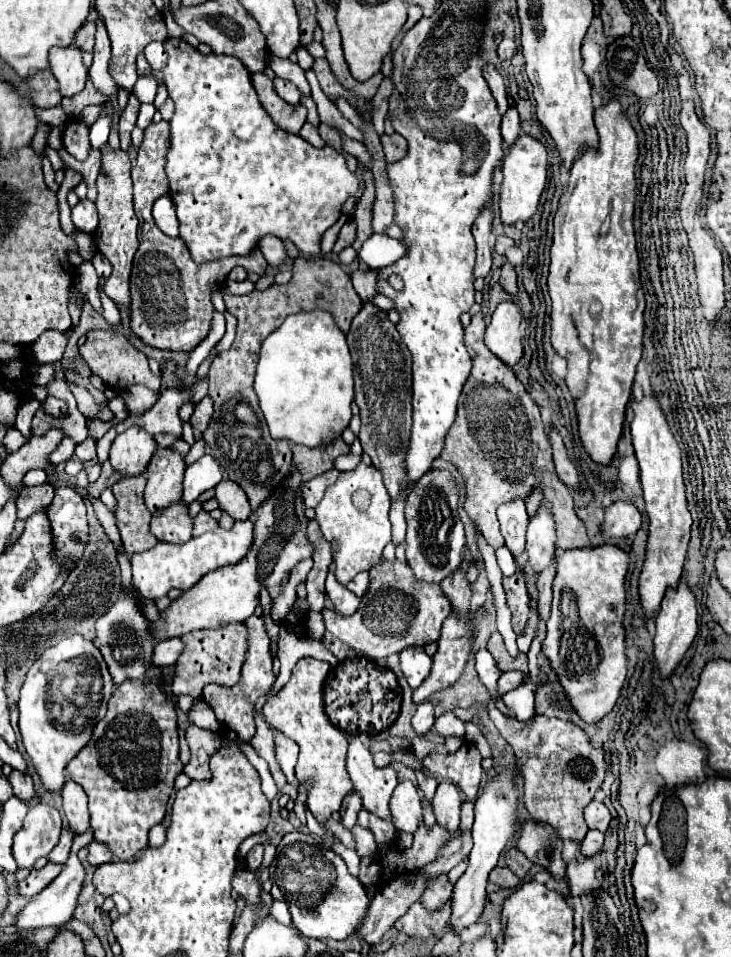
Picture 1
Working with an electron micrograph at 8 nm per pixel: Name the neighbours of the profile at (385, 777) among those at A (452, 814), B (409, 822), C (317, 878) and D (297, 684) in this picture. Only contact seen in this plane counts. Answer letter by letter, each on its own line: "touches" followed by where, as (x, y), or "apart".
A: apart
B: touches (389, 803)
C: apart
D: touches (346, 765)

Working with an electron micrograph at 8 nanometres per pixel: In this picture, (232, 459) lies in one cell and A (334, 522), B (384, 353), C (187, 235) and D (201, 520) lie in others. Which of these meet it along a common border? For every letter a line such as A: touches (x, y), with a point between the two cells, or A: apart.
A: apart
B: touches (354, 317)
C: touches (309, 256)
D: apart

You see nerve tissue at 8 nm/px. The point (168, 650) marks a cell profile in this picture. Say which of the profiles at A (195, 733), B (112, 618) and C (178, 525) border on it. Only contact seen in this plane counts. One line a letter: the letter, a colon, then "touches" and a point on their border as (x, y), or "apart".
A: apart
B: touches (152, 654)
C: apart

